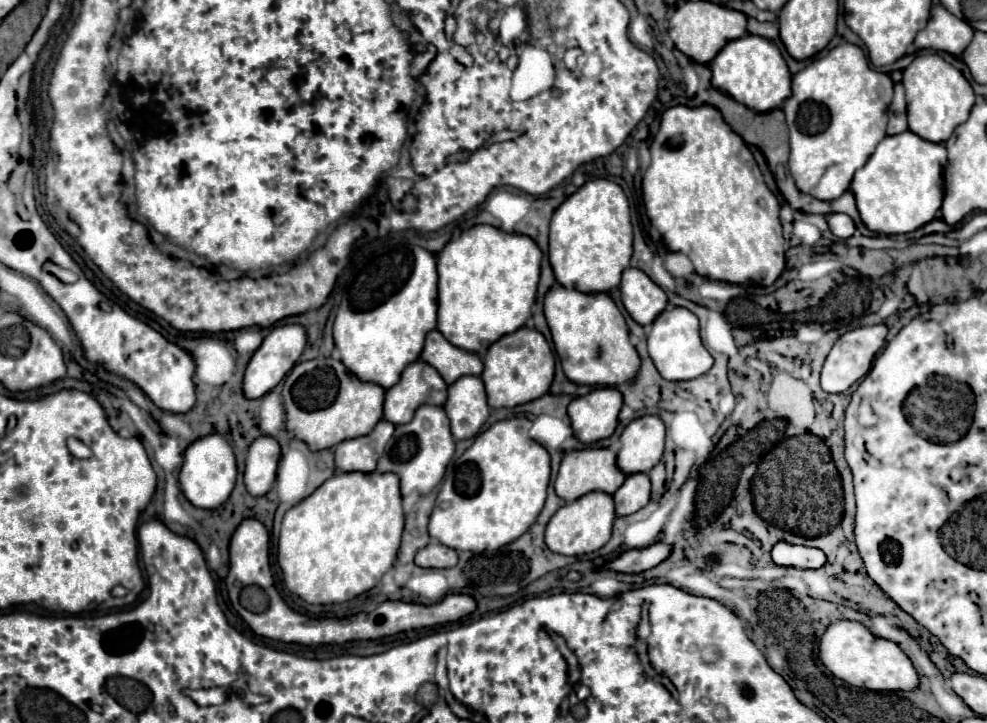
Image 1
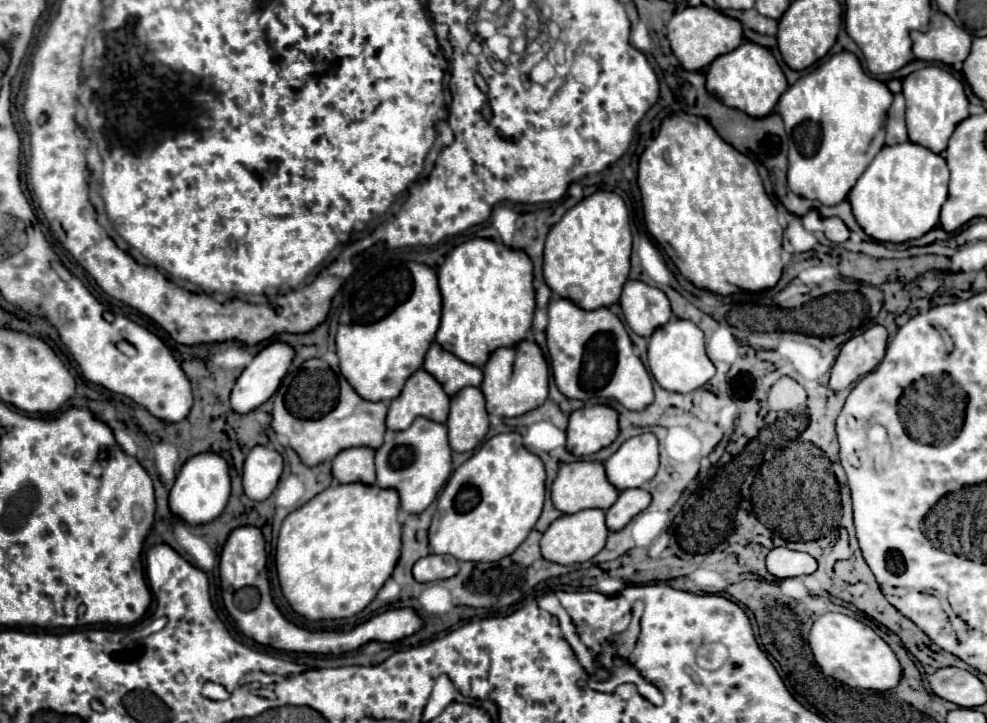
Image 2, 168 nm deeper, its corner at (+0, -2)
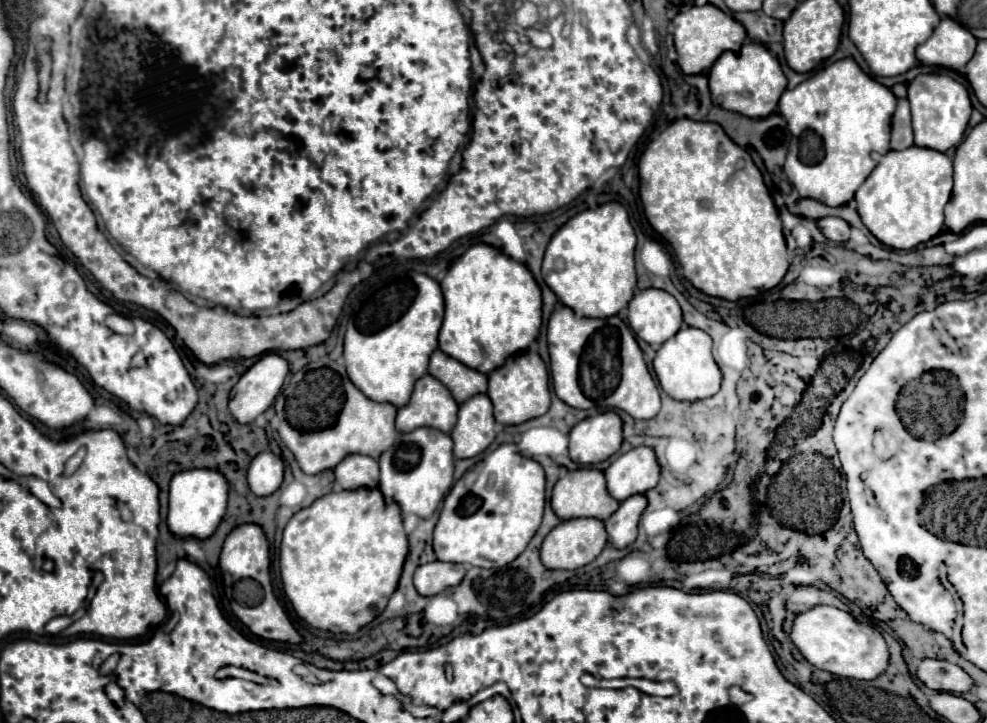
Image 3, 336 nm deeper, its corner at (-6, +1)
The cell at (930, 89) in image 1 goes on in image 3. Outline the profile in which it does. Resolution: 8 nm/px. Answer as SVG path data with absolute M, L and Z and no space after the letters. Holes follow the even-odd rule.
M919 74L913 82L909 82L907 98L911 102L915 146L947 152L963 140L971 116L971 100L967 88L961 82L945 74Z

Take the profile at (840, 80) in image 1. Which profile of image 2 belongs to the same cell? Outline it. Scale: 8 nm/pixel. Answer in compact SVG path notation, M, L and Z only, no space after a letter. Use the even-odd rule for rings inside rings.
M849 51L831 55L791 85L777 103L789 135L789 189L823 205L841 203L885 145L885 117L891 103L893 93L887 85L869 77Z

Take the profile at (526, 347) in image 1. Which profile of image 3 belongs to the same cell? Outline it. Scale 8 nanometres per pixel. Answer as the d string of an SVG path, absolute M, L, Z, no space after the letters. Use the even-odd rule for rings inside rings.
M523 352L511 356L499 370L489 374L487 396L493 402L495 420L501 424L523 424L531 418L543 416L549 410L549 374L537 352Z

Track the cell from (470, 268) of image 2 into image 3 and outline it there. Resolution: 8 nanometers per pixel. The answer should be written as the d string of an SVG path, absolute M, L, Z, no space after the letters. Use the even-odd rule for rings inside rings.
M475 244L471 246L447 272L441 282L441 290L445 296L445 318L439 330L439 348L465 364L467 368L479 370L481 374L489 374L505 364L505 360L521 350L527 350L529 344L537 338L541 328L541 290L529 272L529 268L513 258L507 258L501 250Z

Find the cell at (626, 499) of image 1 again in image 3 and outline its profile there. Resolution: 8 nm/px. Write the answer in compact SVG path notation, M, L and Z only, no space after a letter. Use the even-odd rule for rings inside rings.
M635 494L619 504L619 510L605 522L605 530L609 536L609 544L613 548L627 548L637 538L639 516L647 506L647 498L643 494Z

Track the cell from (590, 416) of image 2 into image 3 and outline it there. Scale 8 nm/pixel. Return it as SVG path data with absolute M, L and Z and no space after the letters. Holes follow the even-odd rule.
M601 412L581 420L569 434L569 458L577 464L597 464L613 456L623 442L621 418Z

